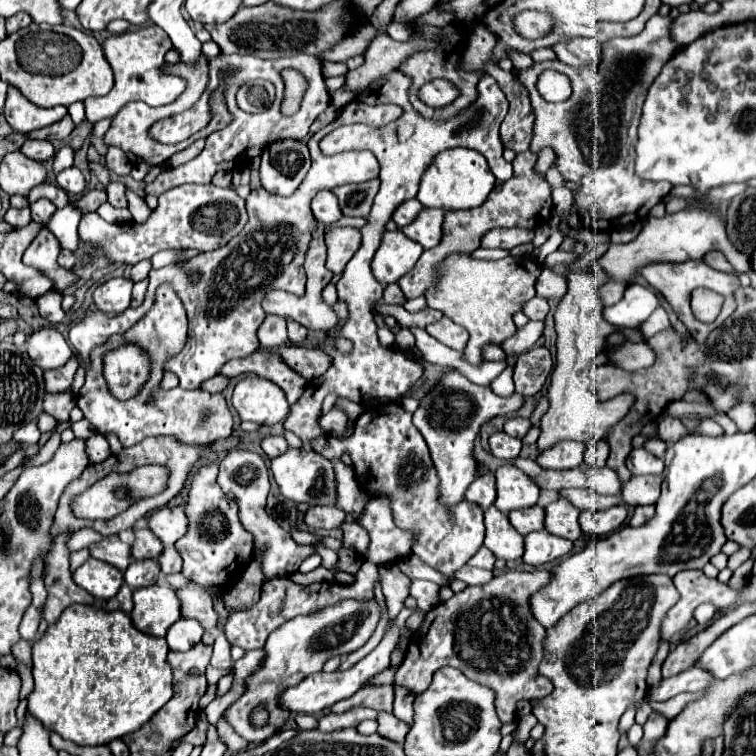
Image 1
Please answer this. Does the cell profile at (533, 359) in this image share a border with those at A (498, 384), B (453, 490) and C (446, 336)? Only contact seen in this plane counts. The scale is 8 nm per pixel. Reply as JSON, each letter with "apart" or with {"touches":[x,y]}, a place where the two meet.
{"A":{"touches":[512,378]},"B":{"touches":[519,393]},"C":"apart"}

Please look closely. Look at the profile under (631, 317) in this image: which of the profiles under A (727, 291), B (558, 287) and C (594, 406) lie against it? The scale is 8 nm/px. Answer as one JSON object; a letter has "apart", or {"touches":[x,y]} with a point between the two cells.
{"A":{"touches":[655,290]},"B":"apart","C":{"touches":[617,325]}}

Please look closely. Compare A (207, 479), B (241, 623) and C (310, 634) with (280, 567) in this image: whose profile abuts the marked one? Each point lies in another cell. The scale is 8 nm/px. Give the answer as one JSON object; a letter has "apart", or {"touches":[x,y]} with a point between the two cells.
{"A":{"touches":[238,509]},"B":{"touches":[278,577]},"C":"apart"}

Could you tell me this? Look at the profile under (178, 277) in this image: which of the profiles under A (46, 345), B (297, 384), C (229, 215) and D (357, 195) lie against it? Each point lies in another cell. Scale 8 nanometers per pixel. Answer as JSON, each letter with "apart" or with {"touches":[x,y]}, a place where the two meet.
{"A":{"touches":[68,342]},"B":{"touches":[238,358]},"C":{"touches":[237,235]},"D":{"touches":[355,183]}}

